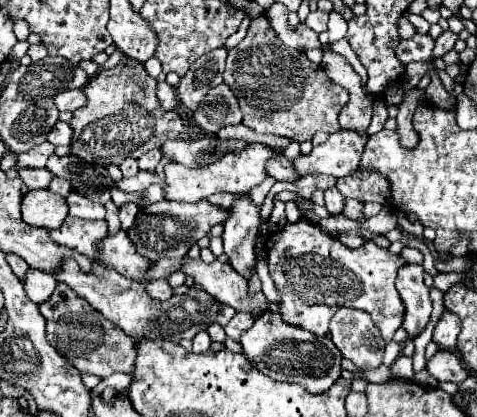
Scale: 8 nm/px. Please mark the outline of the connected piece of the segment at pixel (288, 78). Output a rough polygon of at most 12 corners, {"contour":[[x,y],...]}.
{"contour":[[265,16],[223,78],[245,126],[299,144],[349,100]]}

